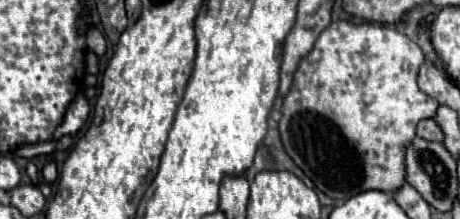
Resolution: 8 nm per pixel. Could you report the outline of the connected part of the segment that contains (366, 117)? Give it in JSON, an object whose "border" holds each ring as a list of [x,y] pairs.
{"border":[[[337,19],[319,35],[313,49],[299,61],[293,73],[293,85],[283,99],[283,117],[279,121],[287,155],[319,191],[335,201],[347,201],[361,191],[397,191],[397,187],[401,187],[405,181],[405,147],[411,143],[417,123],[433,117],[437,111],[437,101],[417,87],[417,69],[423,63],[421,47],[389,25],[355,25]]]}

